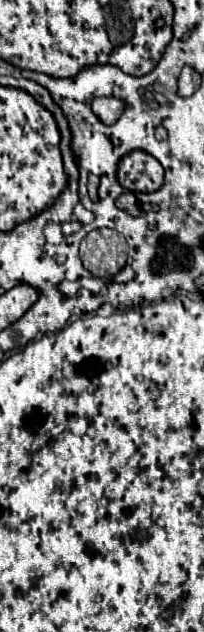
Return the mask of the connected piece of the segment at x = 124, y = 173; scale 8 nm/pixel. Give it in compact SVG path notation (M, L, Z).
M133 150L121 158L117 180L131 192L155 192L163 186L163 166L157 158L143 150Z

